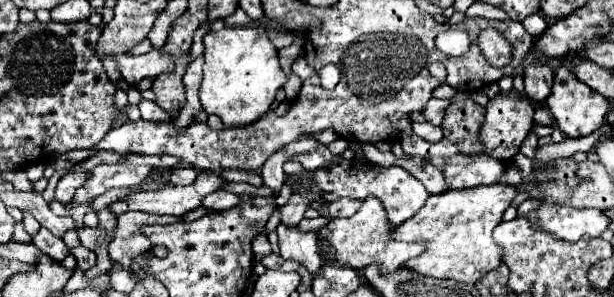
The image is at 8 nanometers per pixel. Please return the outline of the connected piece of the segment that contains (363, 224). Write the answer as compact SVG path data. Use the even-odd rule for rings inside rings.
M370 195L368 199L364 199L364 203L356 215L352 215L348 219L328 221L328 225L318 231L318 237L334 247L334 259L340 265L346 265L352 269L364 269L370 263L378 261L382 265L382 271L390 273L390 271L396 271L398 267L402 267L408 259L422 255L426 249L426 245L422 241L420 243L404 243L404 241L394 239L392 231L394 231L394 225L388 221L384 205L380 203L380 199Z

